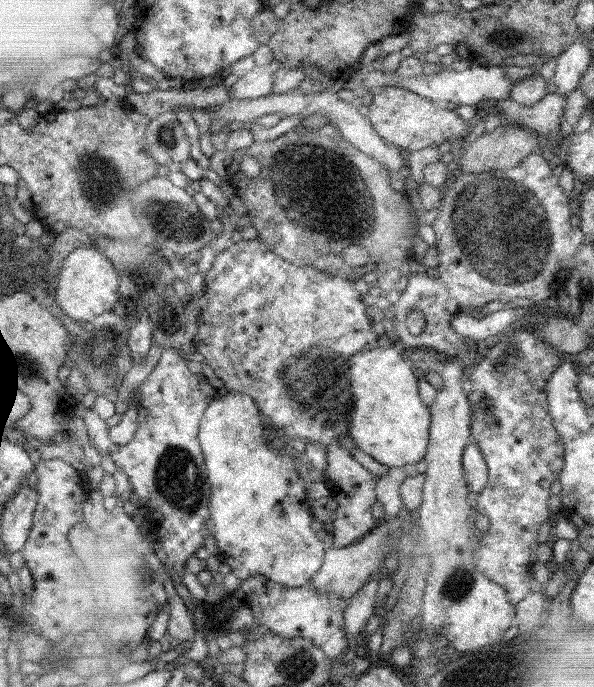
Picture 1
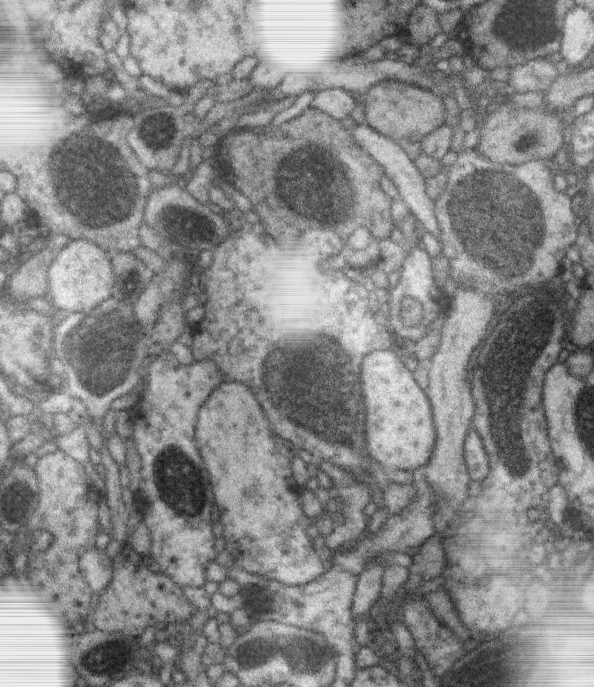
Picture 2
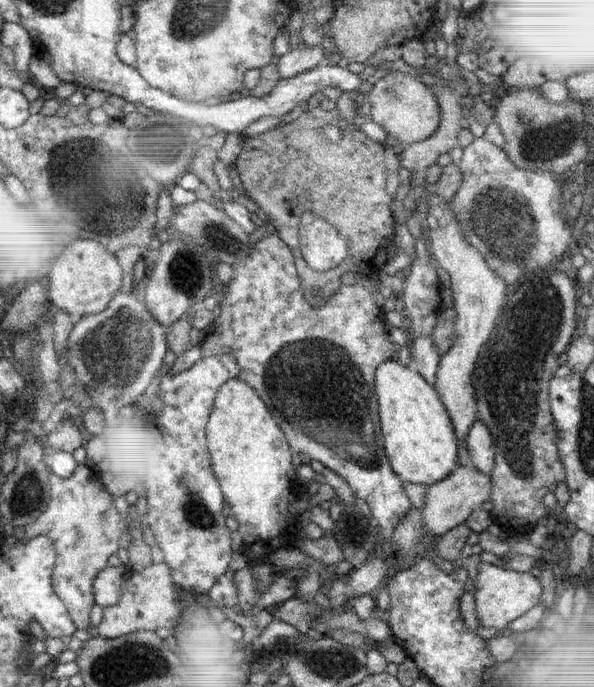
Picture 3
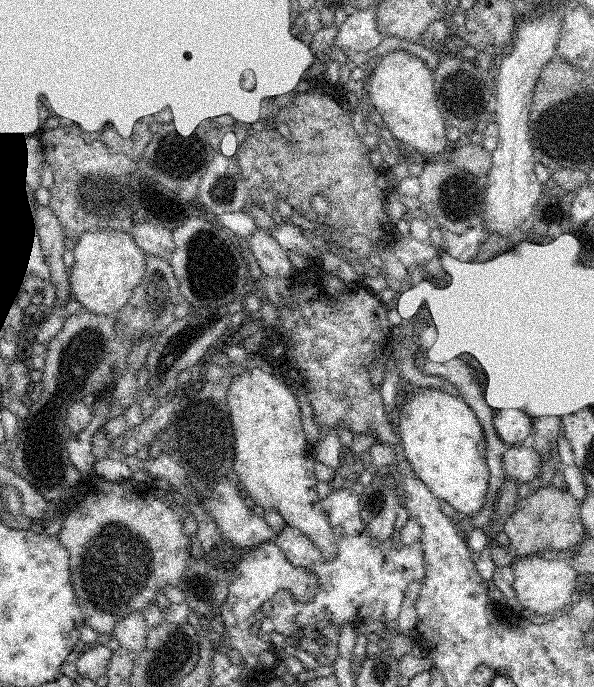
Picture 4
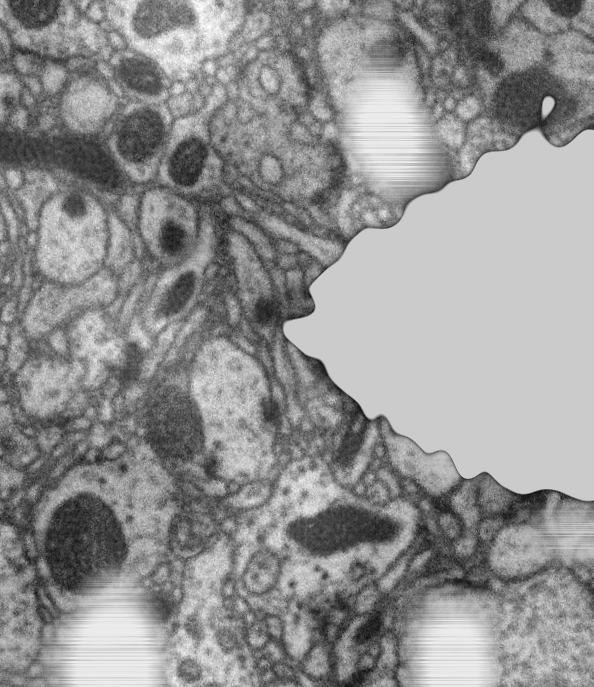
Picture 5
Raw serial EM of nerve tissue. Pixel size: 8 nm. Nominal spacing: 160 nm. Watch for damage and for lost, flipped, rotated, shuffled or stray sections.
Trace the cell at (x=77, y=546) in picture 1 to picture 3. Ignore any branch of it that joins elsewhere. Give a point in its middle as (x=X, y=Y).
(x=108, y=584)

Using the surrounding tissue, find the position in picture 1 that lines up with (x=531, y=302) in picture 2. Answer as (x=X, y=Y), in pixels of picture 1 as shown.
(x=531, y=302)

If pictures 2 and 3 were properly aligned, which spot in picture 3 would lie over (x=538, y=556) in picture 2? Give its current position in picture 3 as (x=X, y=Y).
(x=546, y=566)

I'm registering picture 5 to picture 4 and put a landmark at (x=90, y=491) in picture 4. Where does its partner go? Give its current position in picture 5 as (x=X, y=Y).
(x=59, y=473)

